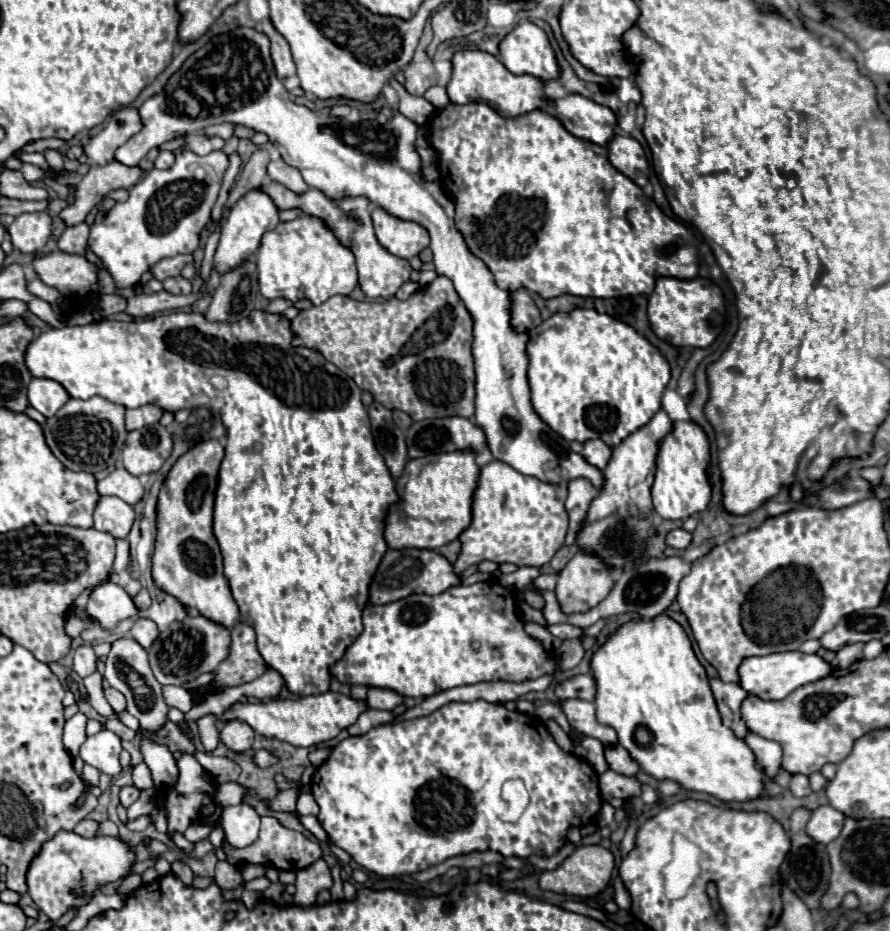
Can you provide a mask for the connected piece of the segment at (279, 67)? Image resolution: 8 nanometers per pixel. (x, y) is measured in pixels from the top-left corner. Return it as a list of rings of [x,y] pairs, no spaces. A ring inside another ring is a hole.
[[[268,18],[262,22],[262,32],[264,32],[264,34],[270,38],[270,42],[272,42],[272,60],[274,60],[278,78],[282,80],[282,78],[294,76],[294,74],[296,74],[296,64],[294,64],[294,60],[292,60],[288,42],[274,30],[274,26],[270,24]]]

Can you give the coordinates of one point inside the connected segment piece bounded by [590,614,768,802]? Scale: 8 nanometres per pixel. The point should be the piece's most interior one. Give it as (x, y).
(652, 690)

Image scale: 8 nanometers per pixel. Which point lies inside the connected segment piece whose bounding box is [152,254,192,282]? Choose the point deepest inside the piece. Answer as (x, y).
(169, 267)

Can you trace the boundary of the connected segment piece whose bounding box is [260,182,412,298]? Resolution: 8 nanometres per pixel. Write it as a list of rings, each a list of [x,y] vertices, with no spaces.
[[[268,182],[264,186],[260,186],[262,192],[266,192],[274,206],[278,210],[292,210],[298,208],[302,210],[302,214],[308,216],[316,216],[320,218],[326,228],[330,228],[338,242],[346,248],[352,250],[354,258],[356,258],[356,266],[358,266],[358,278],[360,278],[360,288],[368,298],[388,298],[394,296],[396,290],[410,280],[410,264],[408,260],[402,260],[398,256],[392,256],[390,252],[386,252],[380,242],[376,240],[374,228],[372,228],[372,218],[370,218],[370,210],[372,204],[370,200],[366,200],[364,196],[346,196],[346,198],[338,198],[338,200],[330,200],[322,190],[318,188],[308,188],[302,194],[296,194],[292,190],[288,190],[286,186],[282,186],[280,182]]]

